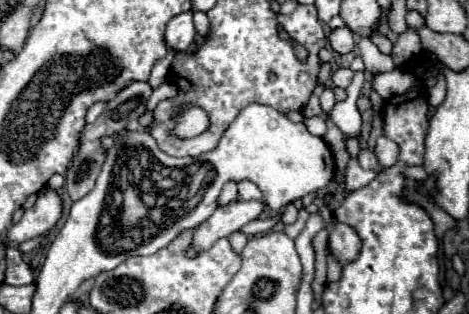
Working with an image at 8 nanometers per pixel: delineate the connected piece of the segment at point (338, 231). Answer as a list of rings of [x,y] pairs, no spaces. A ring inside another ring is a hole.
[[[335,223],[331,233],[329,233],[329,251],[331,255],[341,263],[347,265],[351,263],[351,259],[359,257],[359,235],[355,235],[355,231],[351,231],[351,227],[347,227],[347,223]]]

